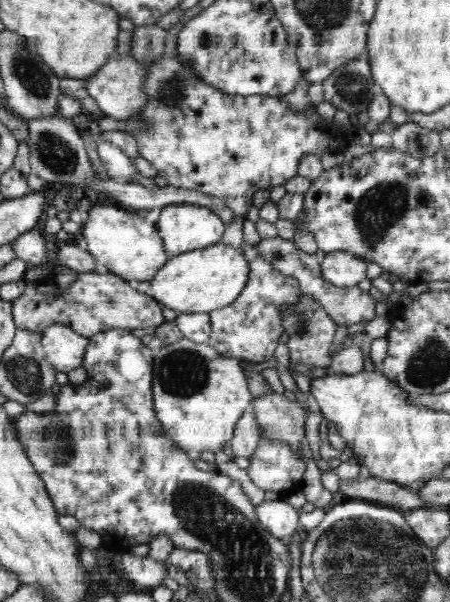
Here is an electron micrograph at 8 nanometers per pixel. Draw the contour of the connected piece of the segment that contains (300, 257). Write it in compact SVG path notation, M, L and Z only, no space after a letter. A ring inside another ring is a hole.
M280 236L261 238L254 248L263 256L267 263L270 263L283 275L297 279L300 291L313 296L321 304L321 307L325 309L325 312L329 314L329 317L337 322L338 327L341 325L349 327L352 324L363 323L363 321L368 324L375 317L376 301L369 292L362 291L358 285L337 287L325 280L321 269L321 253L309 254L305 250L301 251L293 240L283 239Z

